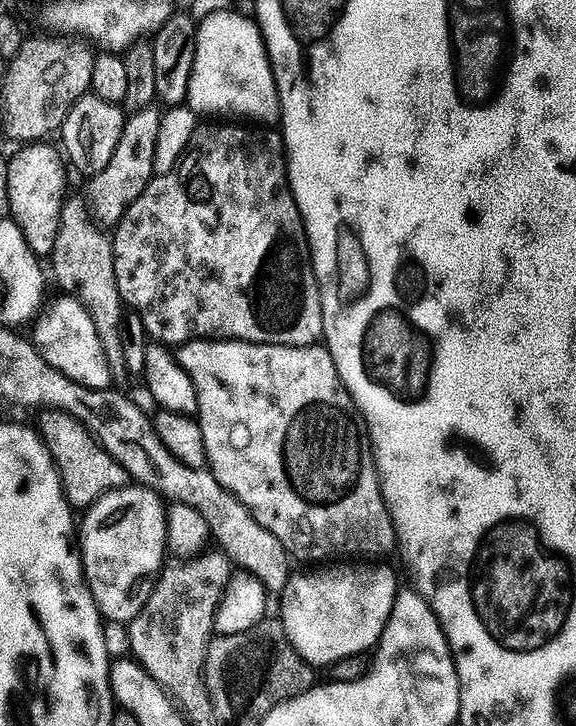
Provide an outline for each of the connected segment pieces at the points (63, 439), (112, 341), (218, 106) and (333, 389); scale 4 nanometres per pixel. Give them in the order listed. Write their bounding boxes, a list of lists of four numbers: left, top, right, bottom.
[[38,410,129,509],[50,199,130,386],[186,10,281,126],[178,338,398,562]]

